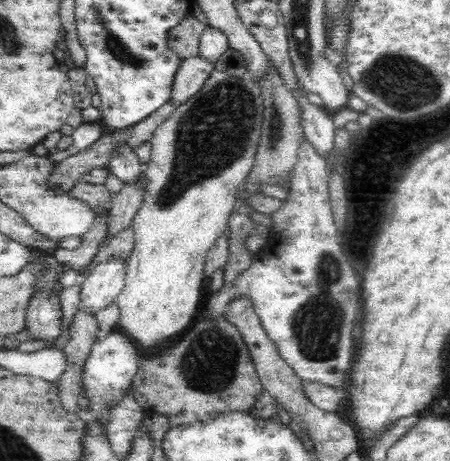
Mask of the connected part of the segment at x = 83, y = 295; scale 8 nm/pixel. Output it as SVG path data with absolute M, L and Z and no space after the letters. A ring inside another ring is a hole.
M108 257L100 261L83 281L80 291L80 305L89 313L96 314L117 299L125 287L128 263L122 257Z

